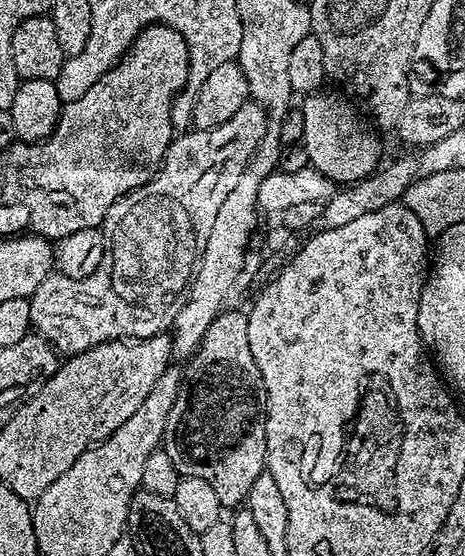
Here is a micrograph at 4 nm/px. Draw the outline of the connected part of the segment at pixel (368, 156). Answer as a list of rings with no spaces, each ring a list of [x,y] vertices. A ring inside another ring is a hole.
[[[312,93],[302,104],[304,113],[304,138],[302,148],[308,154],[307,162],[318,173],[330,177],[337,185],[361,183],[381,166],[380,139],[371,126],[360,120],[360,115],[344,99],[336,95]]]

